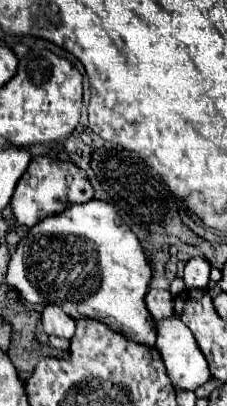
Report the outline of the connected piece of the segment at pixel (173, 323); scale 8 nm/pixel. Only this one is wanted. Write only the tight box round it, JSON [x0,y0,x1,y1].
[156,315,210,389]

